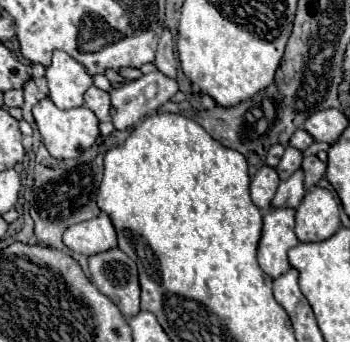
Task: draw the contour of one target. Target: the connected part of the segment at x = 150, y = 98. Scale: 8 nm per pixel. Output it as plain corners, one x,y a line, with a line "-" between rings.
153,71
153,73
149,73
149,75
143,75
143,77
137,79
137,81
129,81
129,83
125,83
125,85
117,85
117,87
111,85
105,77
95,75
95,77
93,77
93,85
99,87
99,89
103,89
103,91
107,91
107,93
111,95
111,121
113,121
115,129
119,129
119,131
129,129
129,127
137,125
143,117
157,113
157,109
159,109
163,103
167,103
167,101
179,91
177,81
171,79
171,77
167,77
167,75
163,75
161,71

